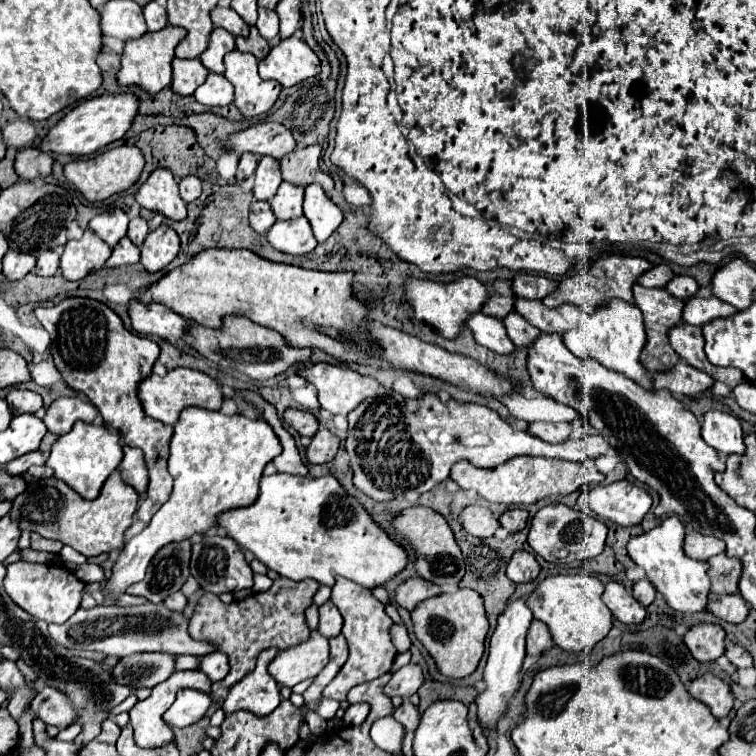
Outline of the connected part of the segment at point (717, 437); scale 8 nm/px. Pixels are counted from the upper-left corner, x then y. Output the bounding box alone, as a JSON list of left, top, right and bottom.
[702,411,744,455]

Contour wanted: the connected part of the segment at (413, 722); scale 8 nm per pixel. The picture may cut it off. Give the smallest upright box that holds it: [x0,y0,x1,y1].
[392,699,420,731]

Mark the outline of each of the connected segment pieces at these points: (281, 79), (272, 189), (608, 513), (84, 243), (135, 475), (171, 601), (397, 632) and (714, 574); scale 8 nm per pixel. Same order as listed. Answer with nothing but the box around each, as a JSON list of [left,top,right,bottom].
[[258,39,320,89],[252,159,282,201],[588,479,652,527],[60,229,112,281],[118,447,148,495],[164,591,186,611],[392,625,412,653],[710,553,742,593]]

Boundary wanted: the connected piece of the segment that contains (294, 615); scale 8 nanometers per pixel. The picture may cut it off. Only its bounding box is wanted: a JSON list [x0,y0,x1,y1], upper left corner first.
[188,577,320,691]

